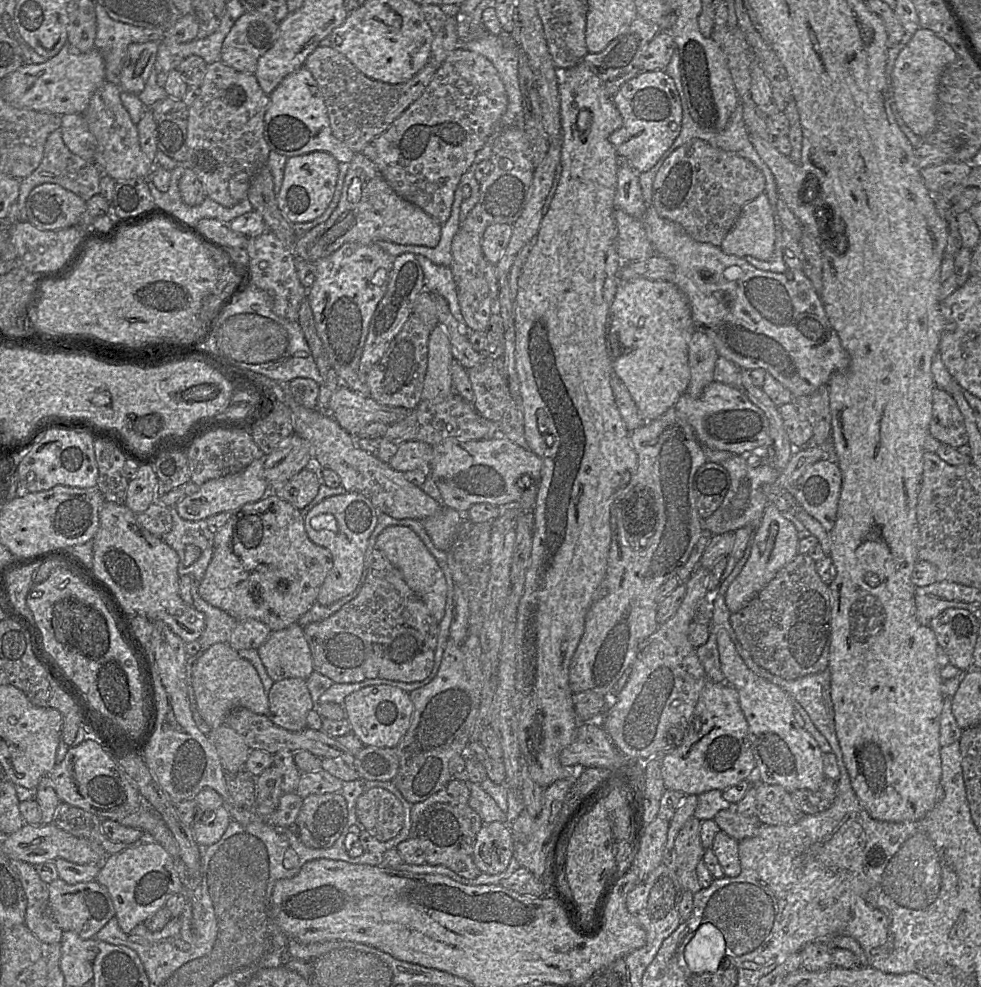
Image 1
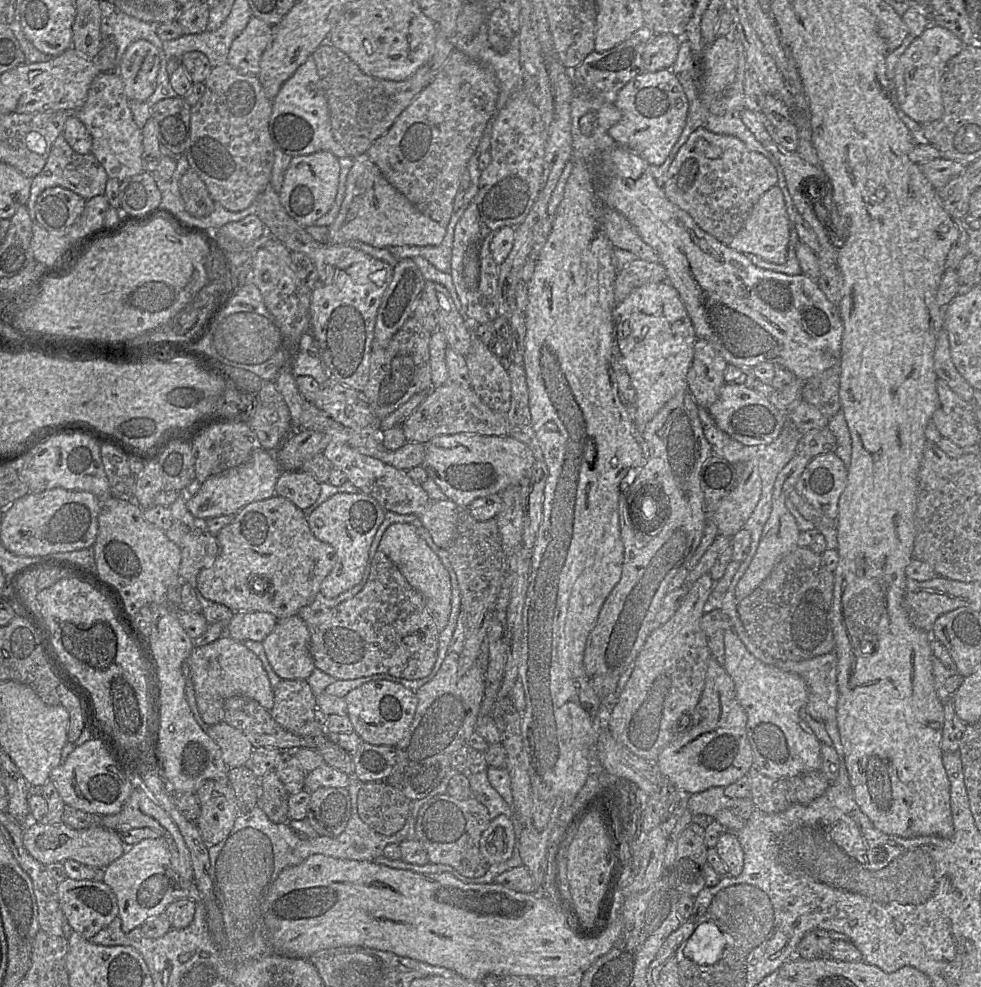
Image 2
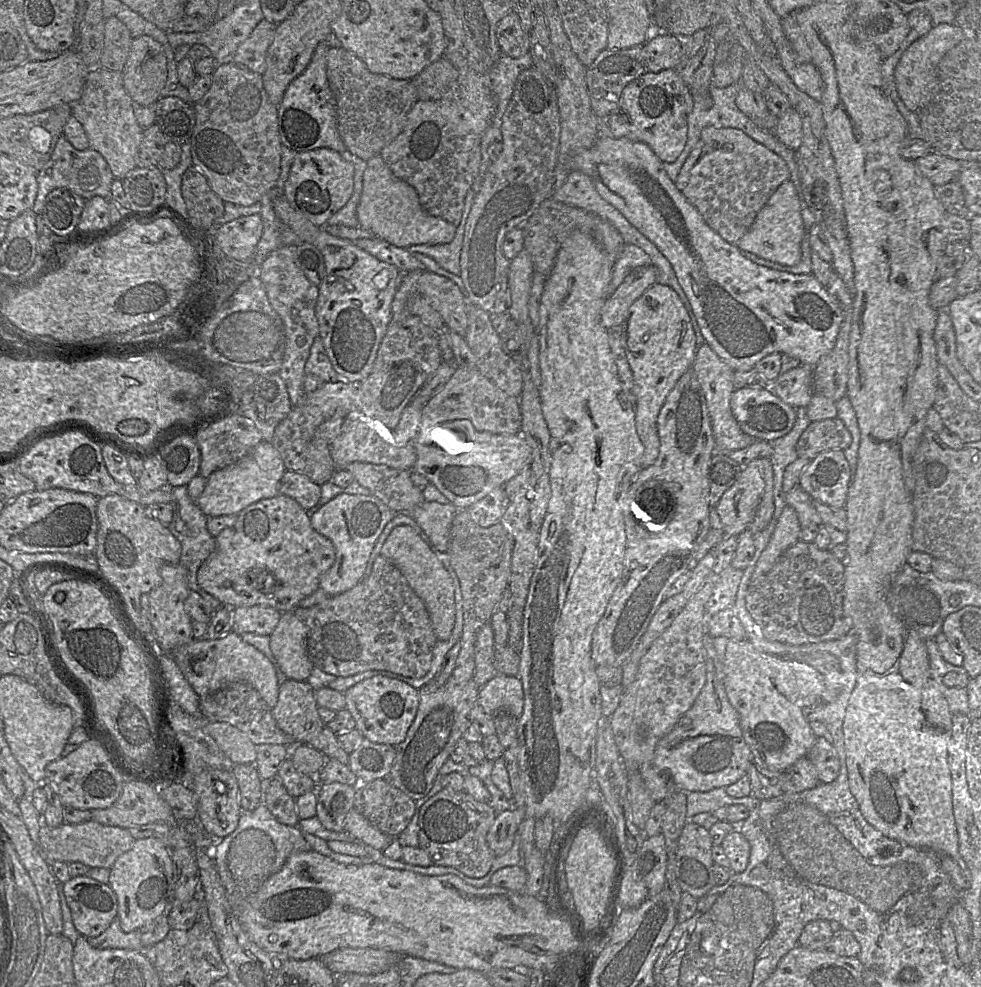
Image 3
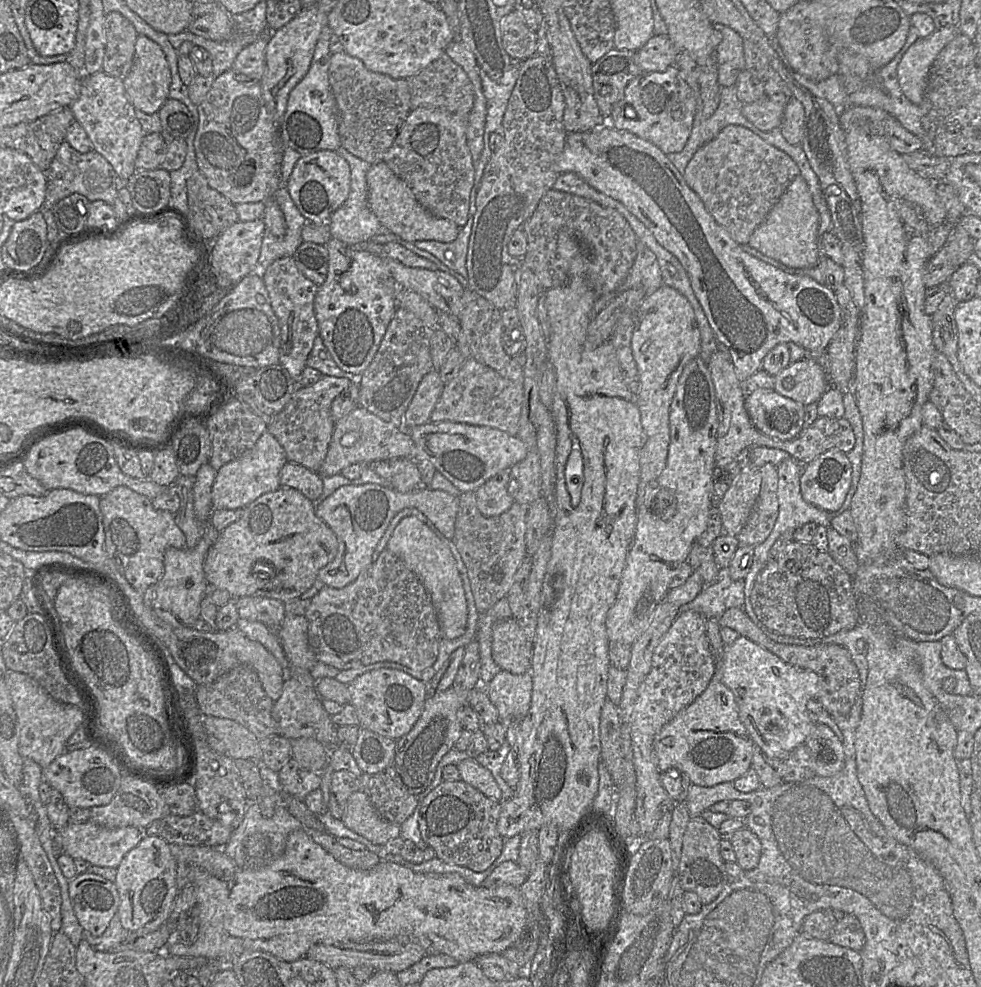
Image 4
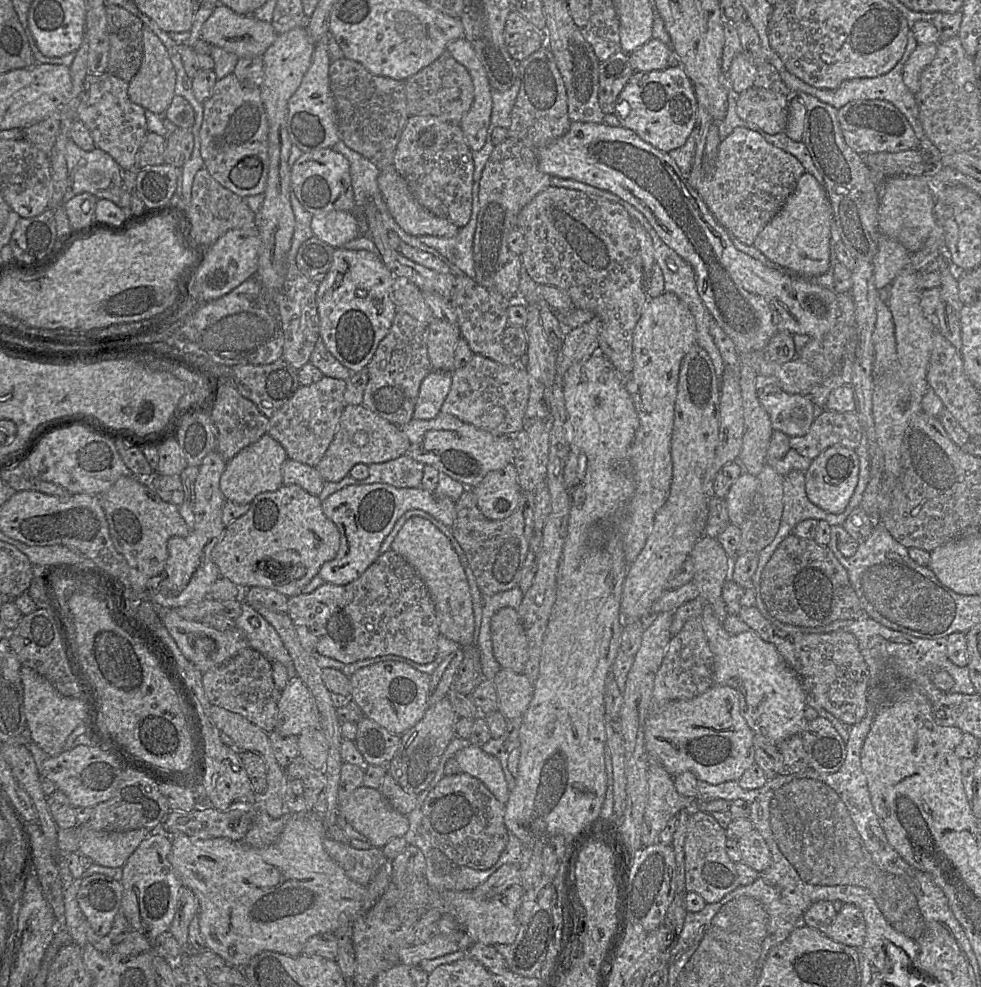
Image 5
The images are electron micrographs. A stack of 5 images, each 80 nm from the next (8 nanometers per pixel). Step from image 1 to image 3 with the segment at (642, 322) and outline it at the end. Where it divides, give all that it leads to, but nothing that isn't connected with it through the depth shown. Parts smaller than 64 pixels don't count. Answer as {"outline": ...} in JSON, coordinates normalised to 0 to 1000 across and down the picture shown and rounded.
{"outline":[[[670,286],[664,289],[642,311],[634,350],[645,378],[647,432],[656,453],[653,471],[659,474],[672,461],[670,422],[674,412],[692,383],[706,370],[709,359],[709,338],[690,296]]]}

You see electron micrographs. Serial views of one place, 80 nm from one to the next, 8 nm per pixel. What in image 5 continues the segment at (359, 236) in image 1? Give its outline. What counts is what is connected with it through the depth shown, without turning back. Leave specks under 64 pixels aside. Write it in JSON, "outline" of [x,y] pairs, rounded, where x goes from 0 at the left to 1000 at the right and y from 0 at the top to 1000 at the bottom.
{"outline":[[[401,167],[387,172],[384,185],[398,217],[414,236],[425,240],[462,240],[467,236],[467,229],[441,217],[426,205]]]}

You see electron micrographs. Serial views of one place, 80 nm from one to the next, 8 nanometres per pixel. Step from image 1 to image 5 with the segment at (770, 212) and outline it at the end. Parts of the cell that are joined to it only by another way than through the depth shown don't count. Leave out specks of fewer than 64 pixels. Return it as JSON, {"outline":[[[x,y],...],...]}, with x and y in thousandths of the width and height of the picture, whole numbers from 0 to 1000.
{"outline":[[[820,175],[794,215],[772,238],[768,249],[788,266],[820,280],[844,275],[847,264],[849,213],[839,187]]]}

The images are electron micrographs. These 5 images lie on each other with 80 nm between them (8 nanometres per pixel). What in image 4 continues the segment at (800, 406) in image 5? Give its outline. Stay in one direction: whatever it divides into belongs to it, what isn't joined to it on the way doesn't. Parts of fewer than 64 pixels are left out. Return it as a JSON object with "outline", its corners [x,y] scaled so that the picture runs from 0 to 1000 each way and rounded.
{"outline":[[[789,395],[760,399],[758,411],[768,432],[783,443],[807,446],[820,436],[821,411]]]}

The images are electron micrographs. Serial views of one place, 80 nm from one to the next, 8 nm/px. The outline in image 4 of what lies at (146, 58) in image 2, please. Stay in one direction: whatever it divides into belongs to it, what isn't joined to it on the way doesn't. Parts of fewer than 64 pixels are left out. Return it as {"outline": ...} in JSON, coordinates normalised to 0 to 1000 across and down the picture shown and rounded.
{"outline":[[[141,36],[136,66],[125,85],[138,110],[152,116],[161,113],[171,100],[174,85],[172,65],[162,45]]]}

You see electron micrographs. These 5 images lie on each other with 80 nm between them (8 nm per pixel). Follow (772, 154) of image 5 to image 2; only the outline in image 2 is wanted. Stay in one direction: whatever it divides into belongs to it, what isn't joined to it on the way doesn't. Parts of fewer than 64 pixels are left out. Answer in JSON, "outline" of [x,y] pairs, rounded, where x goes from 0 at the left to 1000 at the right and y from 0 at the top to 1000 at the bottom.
{"outline":[[[712,129],[703,136],[684,164],[675,191],[680,202],[700,215],[717,234],[735,246],[743,248],[757,230],[768,209],[792,184],[792,170],[783,159],[764,152],[748,138],[729,136],[717,129]]]}

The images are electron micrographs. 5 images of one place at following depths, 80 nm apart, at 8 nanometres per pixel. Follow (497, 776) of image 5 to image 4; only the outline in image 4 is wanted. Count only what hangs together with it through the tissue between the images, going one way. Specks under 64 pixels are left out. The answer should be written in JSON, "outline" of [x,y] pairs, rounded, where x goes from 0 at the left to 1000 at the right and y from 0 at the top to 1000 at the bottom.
{"outline":[[[477,767],[470,771],[466,777],[470,790],[488,800],[495,807],[512,812],[512,802],[502,783],[490,776],[485,768]]]}

